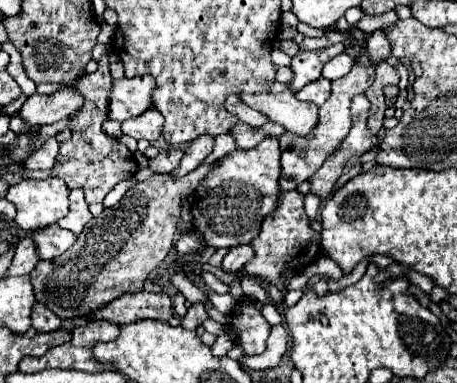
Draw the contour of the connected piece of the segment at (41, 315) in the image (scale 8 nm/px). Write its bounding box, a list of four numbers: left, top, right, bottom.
[31,303,61,333]

